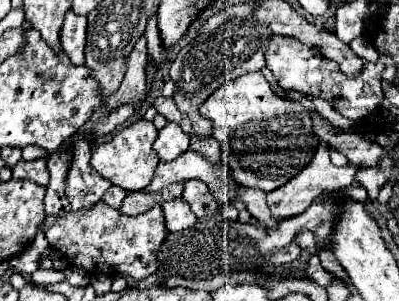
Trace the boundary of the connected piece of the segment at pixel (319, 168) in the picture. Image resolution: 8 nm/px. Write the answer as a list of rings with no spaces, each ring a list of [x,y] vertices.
[[[319,146],[317,152],[315,152],[315,156],[313,156],[313,160],[309,162],[307,168],[301,170],[301,174],[297,174],[285,186],[281,186],[281,188],[277,188],[277,190],[273,190],[273,192],[267,194],[267,206],[269,206],[271,214],[273,214],[273,218],[287,220],[291,216],[297,216],[297,214],[305,212],[311,206],[311,202],[319,194],[323,194],[323,190],[341,190],[341,188],[353,184],[357,168],[355,166],[345,166],[345,168],[333,166],[331,160],[329,160],[329,152],[331,152],[329,146]]]

